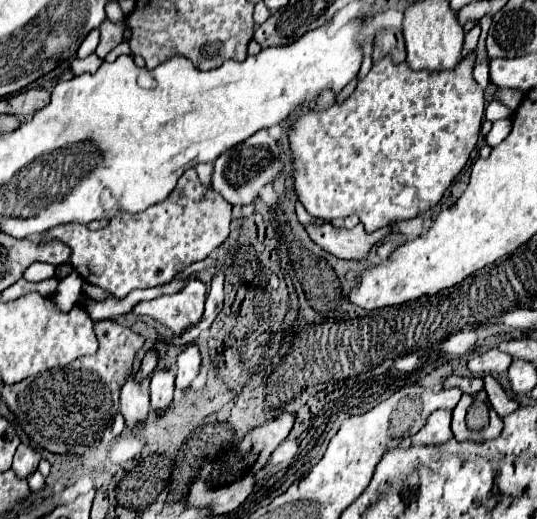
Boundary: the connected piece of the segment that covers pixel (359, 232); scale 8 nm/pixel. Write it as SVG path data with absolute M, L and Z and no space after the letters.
M330 223L322 227L306 225L306 229L314 243L318 243L324 251L342 259L366 259L370 249L392 233L390 227L366 233L362 223L358 223L354 229L336 229Z

